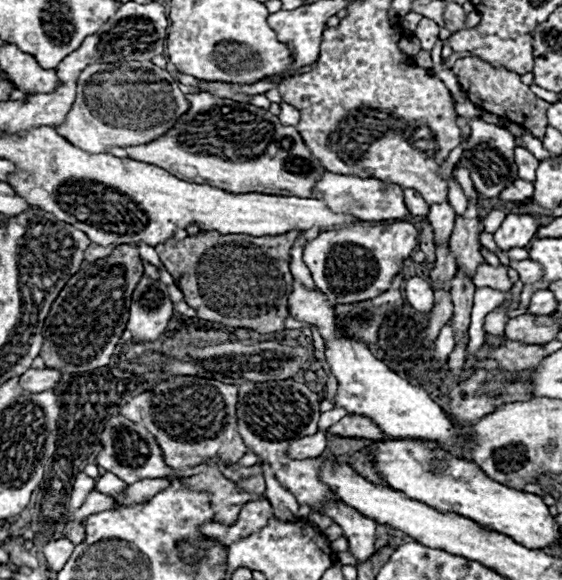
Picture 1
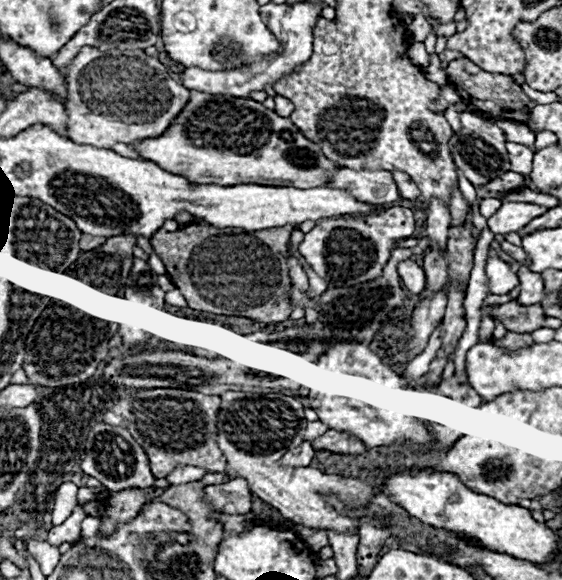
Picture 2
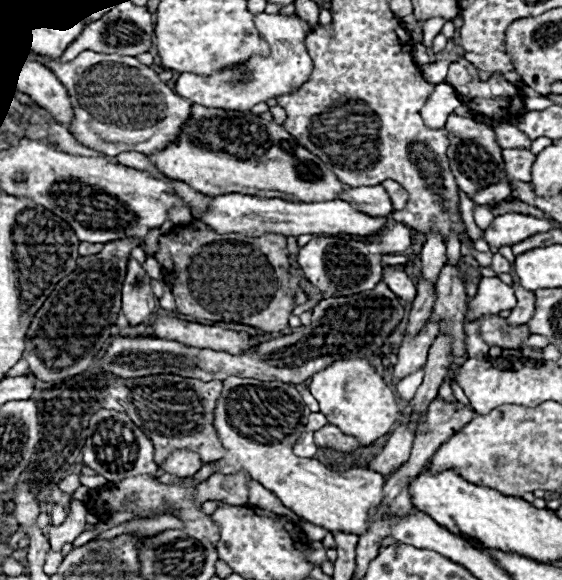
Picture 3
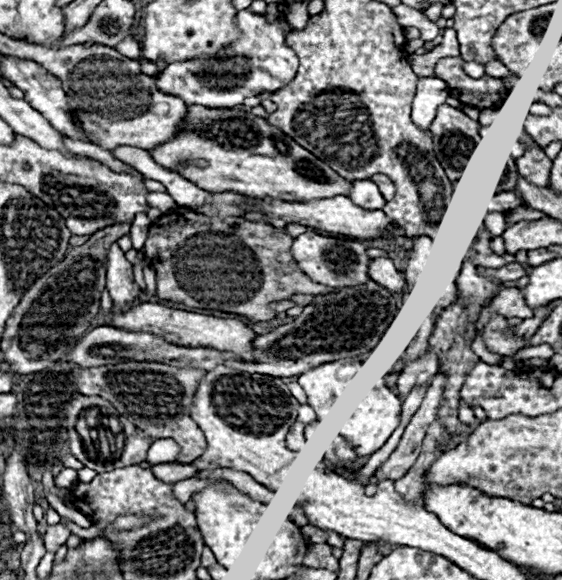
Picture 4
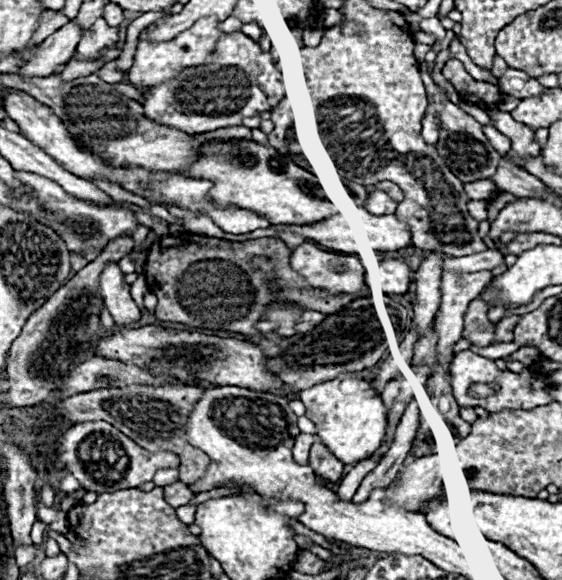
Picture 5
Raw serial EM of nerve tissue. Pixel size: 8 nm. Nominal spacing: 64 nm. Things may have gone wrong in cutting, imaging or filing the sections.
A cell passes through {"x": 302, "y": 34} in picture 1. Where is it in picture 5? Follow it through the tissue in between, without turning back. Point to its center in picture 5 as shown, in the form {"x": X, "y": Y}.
{"x": 244, "y": 81}

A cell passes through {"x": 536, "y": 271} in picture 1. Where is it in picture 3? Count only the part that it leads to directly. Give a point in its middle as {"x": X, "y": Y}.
{"x": 500, "y": 265}

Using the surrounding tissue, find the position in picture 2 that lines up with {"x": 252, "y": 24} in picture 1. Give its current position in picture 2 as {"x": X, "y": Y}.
{"x": 247, "y": 16}

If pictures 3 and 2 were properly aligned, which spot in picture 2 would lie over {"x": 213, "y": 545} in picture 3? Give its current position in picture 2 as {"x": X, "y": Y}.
{"x": 210, "y": 556}

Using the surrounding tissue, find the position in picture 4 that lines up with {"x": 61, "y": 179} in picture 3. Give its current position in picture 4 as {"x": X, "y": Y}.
{"x": 51, "y": 173}

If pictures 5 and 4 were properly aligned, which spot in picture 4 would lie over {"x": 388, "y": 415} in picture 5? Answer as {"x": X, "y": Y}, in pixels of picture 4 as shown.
{"x": 400, "y": 412}

